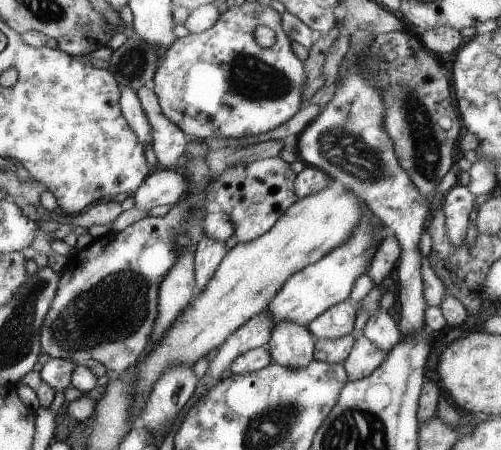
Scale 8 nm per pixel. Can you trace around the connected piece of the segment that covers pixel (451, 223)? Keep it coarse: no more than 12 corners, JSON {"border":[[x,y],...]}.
{"border":[[459,182],[443,195],[449,242],[458,247],[471,222],[474,194]]}

